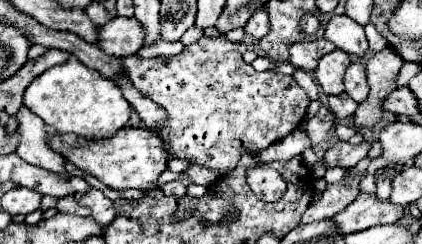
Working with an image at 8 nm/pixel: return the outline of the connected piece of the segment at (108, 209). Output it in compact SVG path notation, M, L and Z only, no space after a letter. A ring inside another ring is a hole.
M89 189L87 193L77 193L75 195L79 203L87 205L91 209L91 215L95 217L95 221L99 221L101 225L109 225L115 219L115 207L113 201L107 199L103 195L103 191L99 189Z

